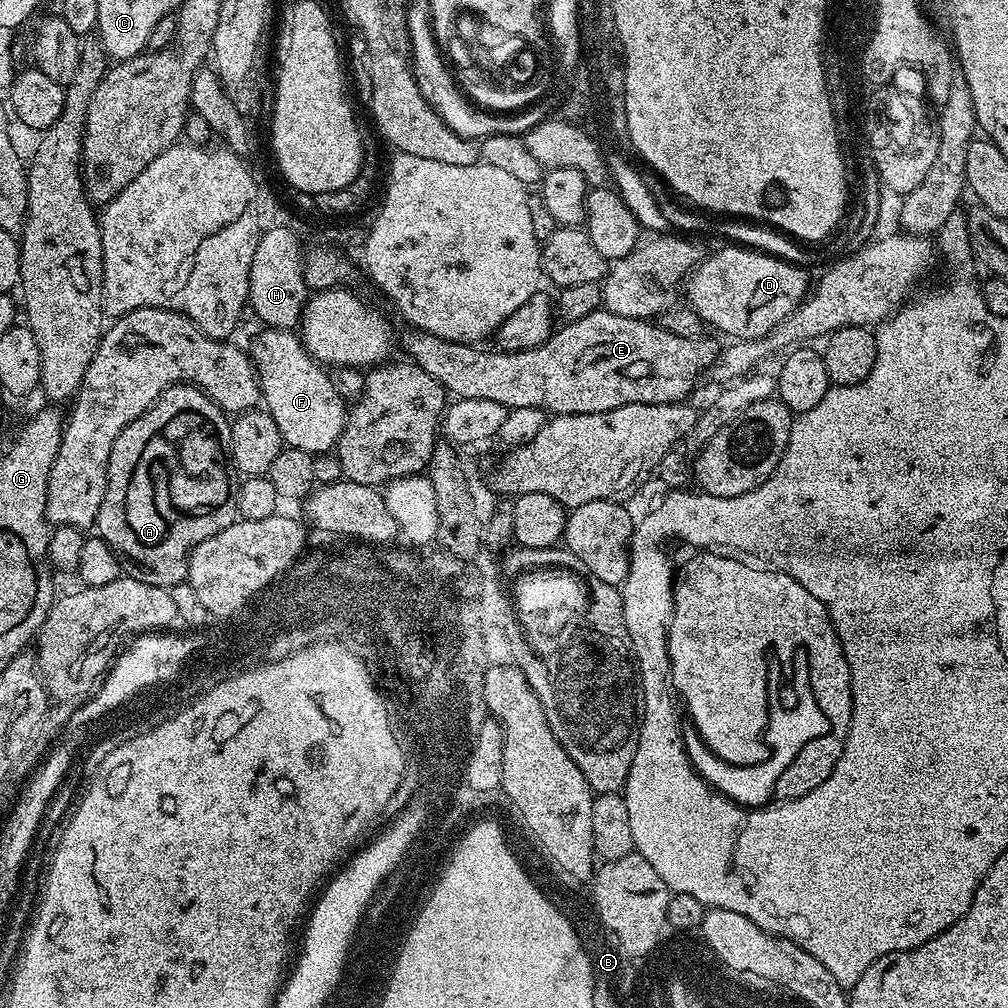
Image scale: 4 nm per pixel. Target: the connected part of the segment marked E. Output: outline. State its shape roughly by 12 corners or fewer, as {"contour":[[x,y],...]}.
{"contour":[[603,310],[520,352],[408,330],[457,400],[679,404],[721,349]]}

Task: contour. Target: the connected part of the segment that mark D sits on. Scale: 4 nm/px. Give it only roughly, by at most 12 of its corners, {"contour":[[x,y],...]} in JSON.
{"contour":[[747,246],[705,255],[686,284],[705,325],[771,334],[810,291],[799,264]]}

